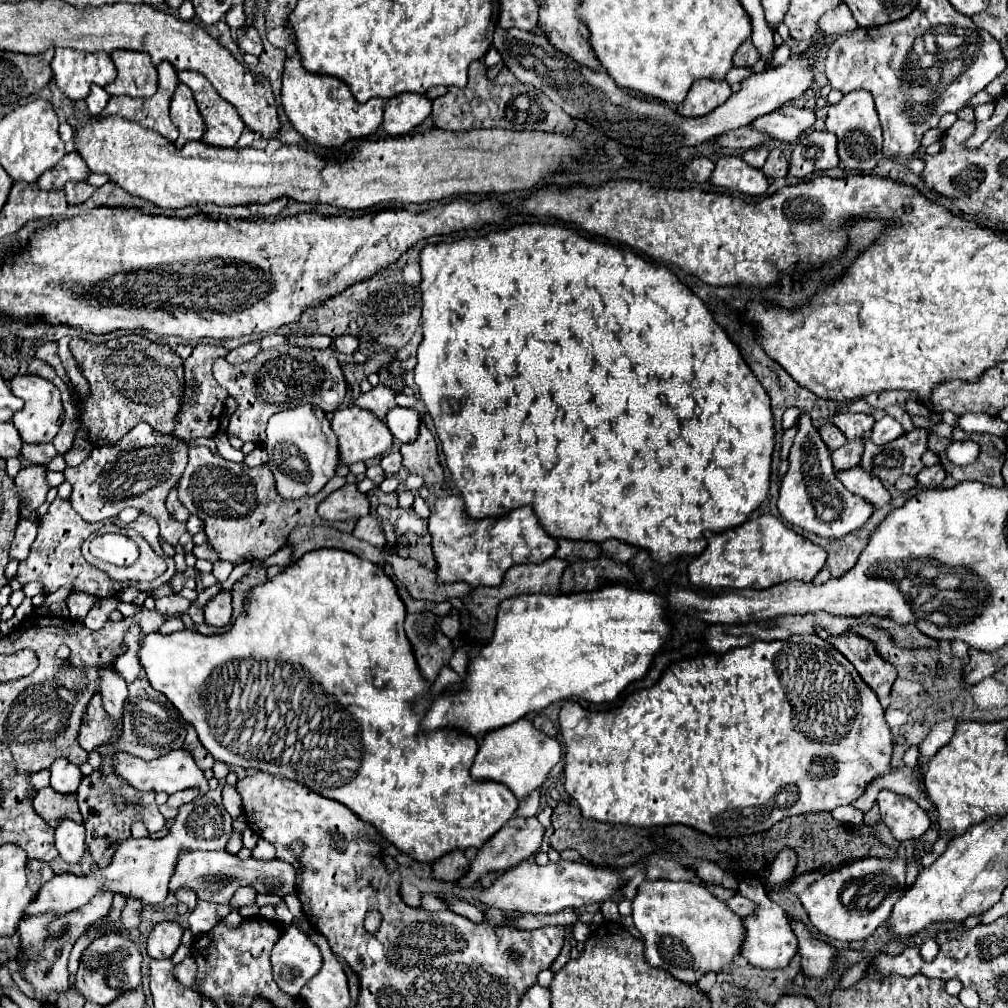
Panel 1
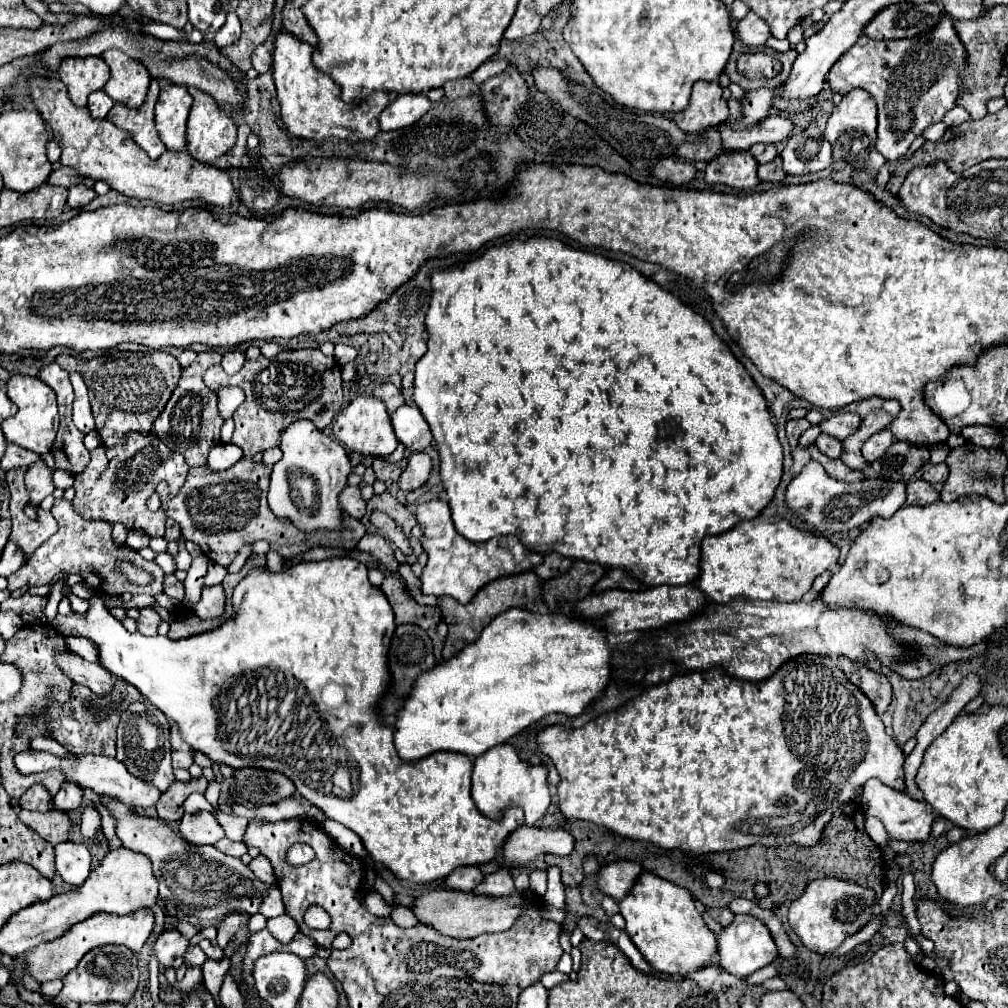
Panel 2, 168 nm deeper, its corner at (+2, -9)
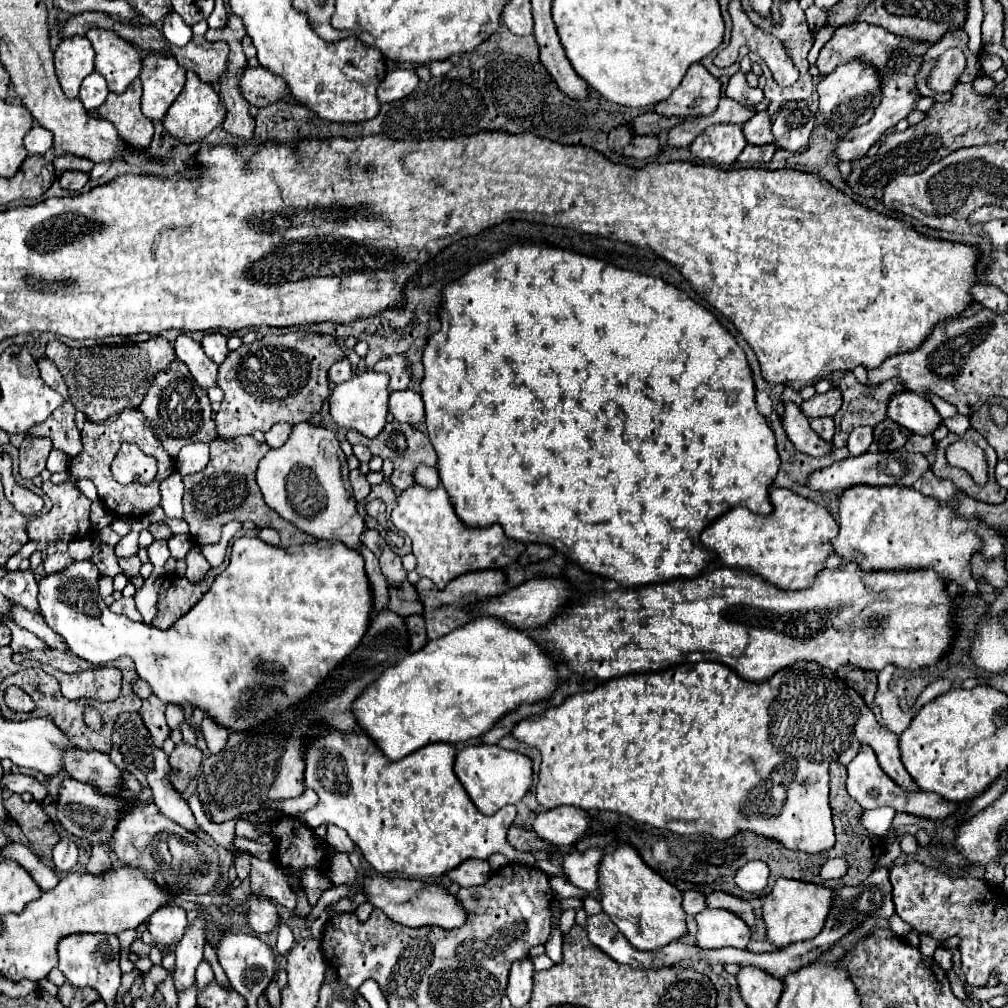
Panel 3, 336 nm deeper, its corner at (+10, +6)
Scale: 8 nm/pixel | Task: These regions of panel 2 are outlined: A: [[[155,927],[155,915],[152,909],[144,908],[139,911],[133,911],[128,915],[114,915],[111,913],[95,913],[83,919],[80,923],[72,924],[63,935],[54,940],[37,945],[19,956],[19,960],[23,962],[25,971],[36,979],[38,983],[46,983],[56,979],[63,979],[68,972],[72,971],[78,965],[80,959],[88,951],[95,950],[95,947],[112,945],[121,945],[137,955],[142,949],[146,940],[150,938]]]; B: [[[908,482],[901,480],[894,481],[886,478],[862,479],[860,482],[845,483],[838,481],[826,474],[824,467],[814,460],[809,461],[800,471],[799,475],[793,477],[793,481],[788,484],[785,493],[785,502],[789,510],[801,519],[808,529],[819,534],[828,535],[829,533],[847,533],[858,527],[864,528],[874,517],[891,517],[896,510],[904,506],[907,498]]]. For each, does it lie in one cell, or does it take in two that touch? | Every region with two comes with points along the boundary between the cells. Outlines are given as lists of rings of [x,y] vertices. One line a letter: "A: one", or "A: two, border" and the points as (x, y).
A: one
B: one

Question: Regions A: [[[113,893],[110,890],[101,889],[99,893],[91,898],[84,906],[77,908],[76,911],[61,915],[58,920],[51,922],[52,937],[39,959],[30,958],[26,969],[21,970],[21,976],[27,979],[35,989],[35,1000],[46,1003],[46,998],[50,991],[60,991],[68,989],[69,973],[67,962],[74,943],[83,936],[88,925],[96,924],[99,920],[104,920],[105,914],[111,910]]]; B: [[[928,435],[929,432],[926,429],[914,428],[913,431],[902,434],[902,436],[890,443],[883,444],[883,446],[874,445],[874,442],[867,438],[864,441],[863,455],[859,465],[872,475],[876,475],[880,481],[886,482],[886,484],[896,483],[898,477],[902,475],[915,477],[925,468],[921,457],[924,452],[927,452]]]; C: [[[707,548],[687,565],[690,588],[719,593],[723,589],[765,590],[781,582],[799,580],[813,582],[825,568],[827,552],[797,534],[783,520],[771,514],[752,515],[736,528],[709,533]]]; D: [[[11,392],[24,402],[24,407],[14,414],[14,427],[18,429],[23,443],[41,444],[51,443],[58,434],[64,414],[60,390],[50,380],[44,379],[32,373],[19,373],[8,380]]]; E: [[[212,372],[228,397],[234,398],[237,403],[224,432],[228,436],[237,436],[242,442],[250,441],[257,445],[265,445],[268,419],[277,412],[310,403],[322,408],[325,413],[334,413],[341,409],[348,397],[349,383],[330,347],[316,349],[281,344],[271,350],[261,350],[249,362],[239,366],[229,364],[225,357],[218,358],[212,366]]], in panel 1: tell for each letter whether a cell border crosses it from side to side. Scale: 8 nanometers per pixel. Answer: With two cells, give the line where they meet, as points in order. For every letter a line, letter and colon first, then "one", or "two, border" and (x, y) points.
A: one
B: one
C: one
D: one
E: one

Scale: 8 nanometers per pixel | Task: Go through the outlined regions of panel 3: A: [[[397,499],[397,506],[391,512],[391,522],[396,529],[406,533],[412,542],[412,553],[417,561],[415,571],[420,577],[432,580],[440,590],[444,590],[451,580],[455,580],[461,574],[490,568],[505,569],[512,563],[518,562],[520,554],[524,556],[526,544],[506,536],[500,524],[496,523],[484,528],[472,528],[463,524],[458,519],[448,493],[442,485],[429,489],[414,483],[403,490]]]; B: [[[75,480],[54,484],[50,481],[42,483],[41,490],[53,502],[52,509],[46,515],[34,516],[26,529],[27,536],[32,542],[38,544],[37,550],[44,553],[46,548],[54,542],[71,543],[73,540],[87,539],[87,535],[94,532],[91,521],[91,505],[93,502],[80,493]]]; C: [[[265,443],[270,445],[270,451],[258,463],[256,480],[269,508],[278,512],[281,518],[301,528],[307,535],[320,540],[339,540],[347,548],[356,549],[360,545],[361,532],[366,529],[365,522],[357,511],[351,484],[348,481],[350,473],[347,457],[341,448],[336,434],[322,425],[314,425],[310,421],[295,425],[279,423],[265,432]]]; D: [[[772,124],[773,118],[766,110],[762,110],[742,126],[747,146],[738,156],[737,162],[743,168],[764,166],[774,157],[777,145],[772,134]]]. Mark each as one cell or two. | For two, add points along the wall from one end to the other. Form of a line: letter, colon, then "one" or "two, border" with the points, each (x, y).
A: one
B: one
C: two, border (293, 425), (285, 442), (271, 448)
D: two, border (774, 143), (760, 145), (747, 145)

